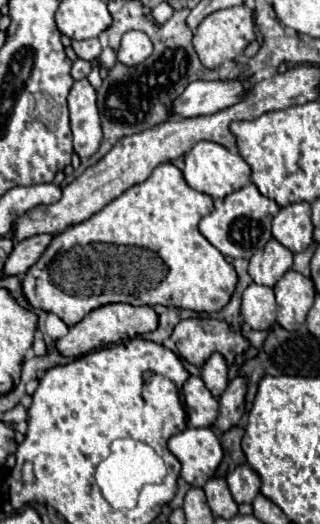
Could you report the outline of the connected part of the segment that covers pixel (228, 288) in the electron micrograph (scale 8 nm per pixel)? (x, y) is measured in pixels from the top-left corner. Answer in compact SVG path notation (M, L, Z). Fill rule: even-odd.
M171 162L159 164L145 182L131 186L95 216L55 234L37 264L23 276L23 294L33 308L57 314L67 326L75 326L91 310L113 302L131 306L163 304L207 314L219 312L227 306L235 290L237 274L223 254L203 240L203 234L197 228L199 220L211 210L213 200L207 194L189 188L177 166Z

